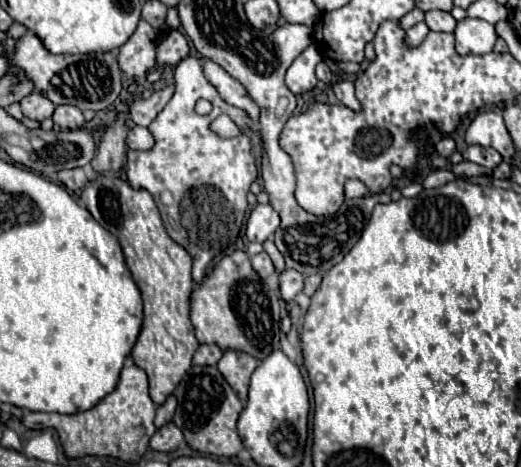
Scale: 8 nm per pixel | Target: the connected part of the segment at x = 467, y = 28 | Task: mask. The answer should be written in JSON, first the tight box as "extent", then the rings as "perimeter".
{"extent":[455,18,497,56],"perimeter":[[[465,18],[455,28],[455,50],[461,56],[489,54],[489,52],[493,52],[495,40],[497,40],[495,26],[485,20]]]}

